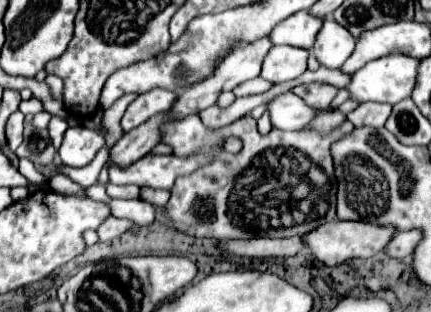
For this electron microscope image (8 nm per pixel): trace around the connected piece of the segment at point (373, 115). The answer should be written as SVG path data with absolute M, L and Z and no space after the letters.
M366 102L366 104L360 104L356 110L352 110L346 118L348 118L354 126L372 126L372 128L380 128L380 126L386 124L390 112L392 112L392 106L390 106L390 104Z

